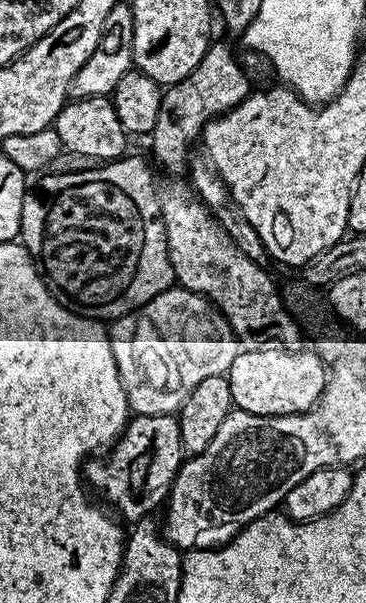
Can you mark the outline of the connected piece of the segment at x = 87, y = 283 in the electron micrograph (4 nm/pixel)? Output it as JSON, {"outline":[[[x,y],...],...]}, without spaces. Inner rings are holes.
{"outline":[[[124,155],[116,160],[96,164],[89,171],[77,171],[76,173],[52,173],[40,176],[39,181],[28,188],[25,195],[25,207],[21,207],[21,244],[31,254],[36,266],[41,270],[47,290],[54,295],[67,309],[72,309],[78,317],[90,317],[100,323],[114,322],[116,317],[124,317],[126,313],[132,313],[134,309],[140,309],[149,299],[164,293],[166,289],[176,284],[174,269],[171,266],[170,251],[167,249],[166,228],[160,217],[160,190],[155,190],[155,177],[151,169],[139,157]]]}

